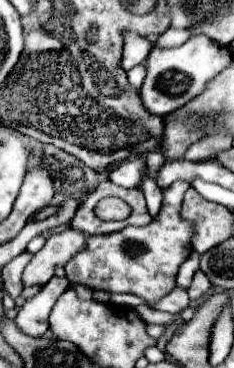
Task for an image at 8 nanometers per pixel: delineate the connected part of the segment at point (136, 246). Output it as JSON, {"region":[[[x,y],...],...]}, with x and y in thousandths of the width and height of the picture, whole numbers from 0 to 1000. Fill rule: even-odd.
{"region":[[[748,492],[705,508],[688,568],[620,617],[534,617],[526,628],[457,639],[372,639],[363,677],[346,677],[278,720],[286,758],[303,769],[346,769],[466,796],[560,796],[637,823],[731,796],[765,720],[825,688],[833,606],[774,590],[774,546],[799,514],[799,492]]]}

